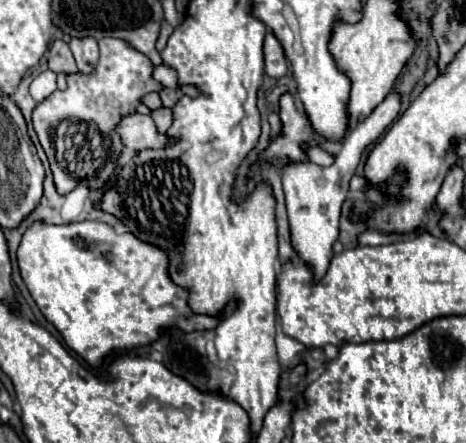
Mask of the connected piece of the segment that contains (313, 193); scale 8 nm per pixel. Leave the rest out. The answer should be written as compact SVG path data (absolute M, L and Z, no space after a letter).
M388 94L384 102L380 102L372 114L354 126L348 136L342 142L342 150L336 156L334 164L328 168L316 166L308 160L302 162L286 162L282 168L282 182L284 182L284 194L286 194L286 208L288 208L288 220L292 230L292 246L296 248L300 260L312 260L316 264L316 276L328 268L328 260L334 256L332 244L338 240L338 222L340 222L340 210L342 202L348 194L350 178L354 176L354 170L362 158L362 152L376 142L376 138L396 120L400 112L400 96Z

